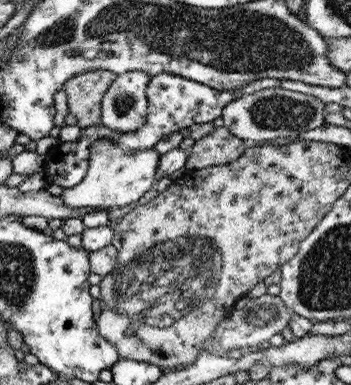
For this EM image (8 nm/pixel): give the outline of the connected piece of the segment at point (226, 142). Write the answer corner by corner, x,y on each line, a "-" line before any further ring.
216,128
207,136
195,140
193,148
187,150
184,170
199,170
233,162
241,158
246,147
245,142
235,137
229,129

